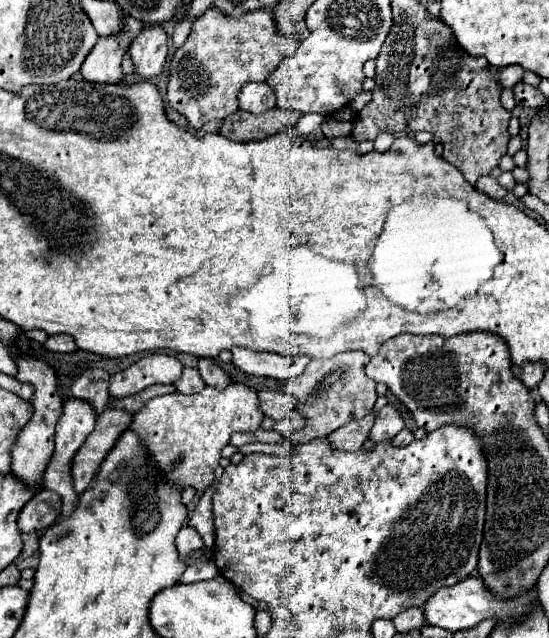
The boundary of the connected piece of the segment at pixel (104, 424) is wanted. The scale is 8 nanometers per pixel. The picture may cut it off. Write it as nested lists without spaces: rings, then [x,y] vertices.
[[[106,408],[100,418],[96,418],[94,430],[88,434],[86,442],[80,446],[76,456],[72,458],[72,486],[76,494],[82,494],[88,488],[88,482],[92,480],[92,474],[96,474],[96,466],[104,460],[104,454],[112,448],[112,442],[116,442],[116,434],[124,430],[124,426],[130,426],[132,416],[118,408]]]

